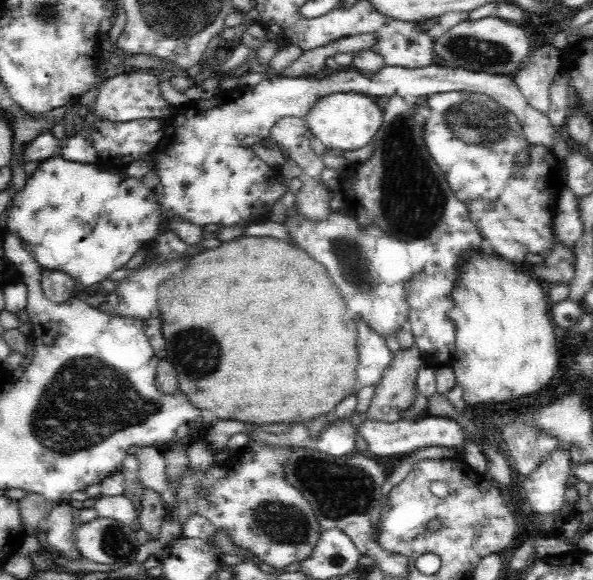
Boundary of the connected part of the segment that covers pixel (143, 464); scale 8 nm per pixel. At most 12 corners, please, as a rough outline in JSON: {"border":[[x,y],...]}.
{"border":[[140,447],[135,455],[145,488],[172,504],[163,448]]}

